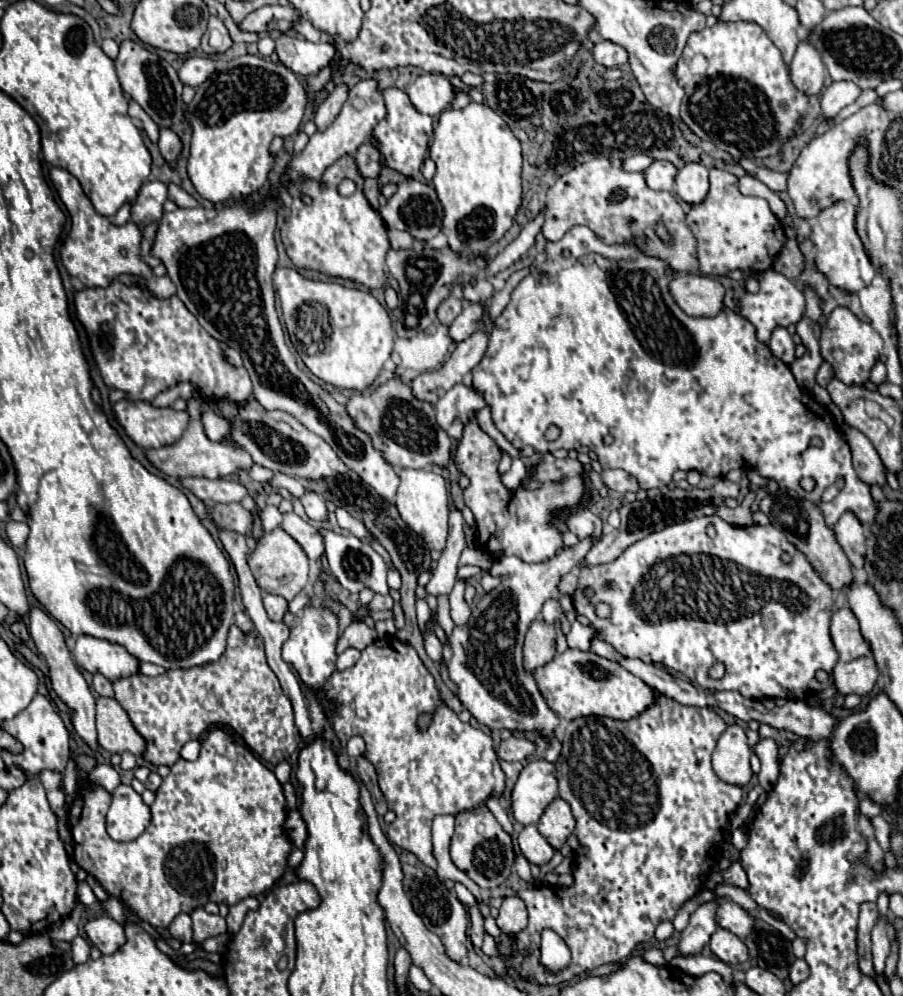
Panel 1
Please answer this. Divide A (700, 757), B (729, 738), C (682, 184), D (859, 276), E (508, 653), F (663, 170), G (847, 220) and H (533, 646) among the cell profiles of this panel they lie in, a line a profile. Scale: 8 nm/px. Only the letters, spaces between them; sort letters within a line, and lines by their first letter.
A
B
C
D G
E
F
H

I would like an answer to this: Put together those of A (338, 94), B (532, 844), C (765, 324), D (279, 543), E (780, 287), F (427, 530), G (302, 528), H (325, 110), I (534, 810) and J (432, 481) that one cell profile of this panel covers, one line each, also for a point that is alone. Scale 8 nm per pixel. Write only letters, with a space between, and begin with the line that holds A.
A H
B
C E
D
F J
G
I

